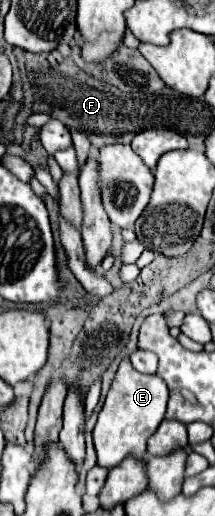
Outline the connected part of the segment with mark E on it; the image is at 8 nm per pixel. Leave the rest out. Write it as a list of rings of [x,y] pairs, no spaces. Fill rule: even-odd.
[[[125,358],[109,388],[109,394],[105,398],[105,404],[99,412],[93,430],[97,462],[105,468],[113,468],[129,454],[133,454],[135,458],[145,458],[147,438],[161,424],[167,410],[167,400],[169,400],[169,388],[165,380],[159,378],[157,374],[139,374]]]

